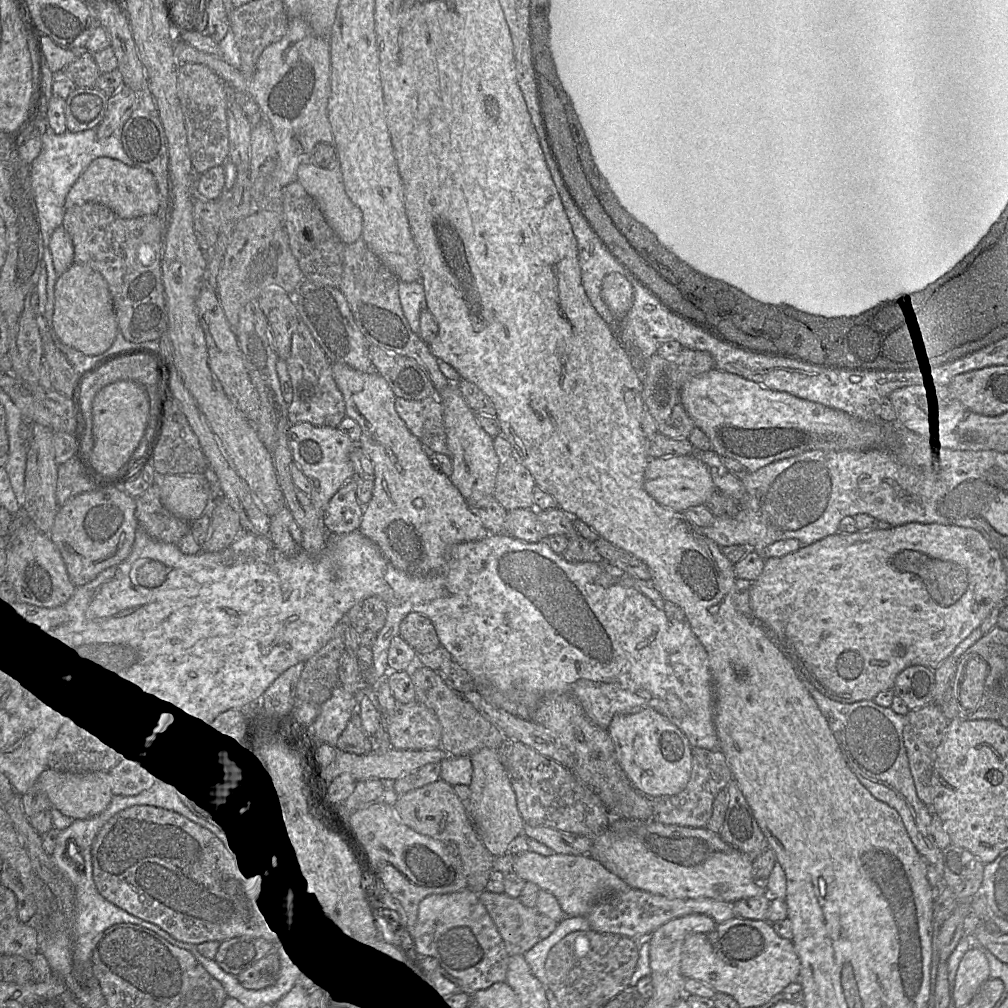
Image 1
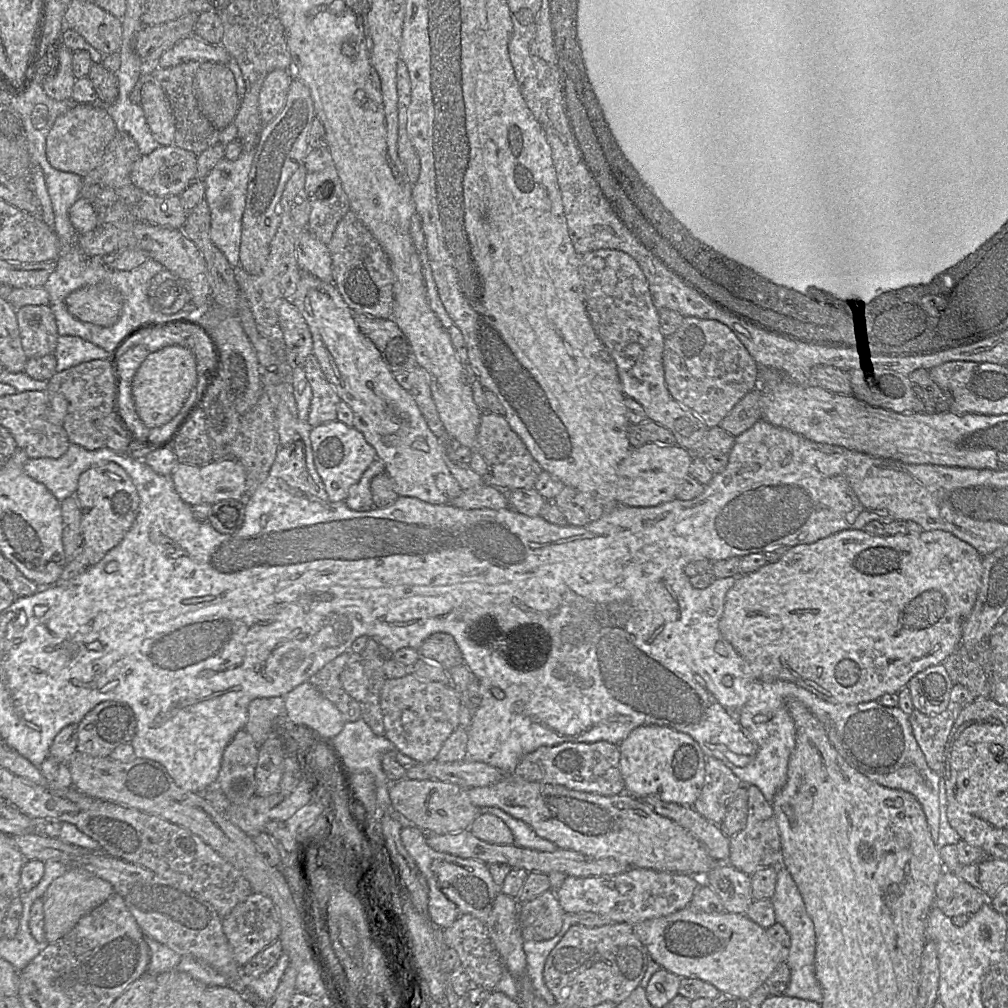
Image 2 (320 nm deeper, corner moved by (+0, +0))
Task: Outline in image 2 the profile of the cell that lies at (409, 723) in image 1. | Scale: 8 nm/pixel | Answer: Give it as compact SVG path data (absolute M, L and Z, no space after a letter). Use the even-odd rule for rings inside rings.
M410 669L402 678L386 679L380 693L380 707L385 737L420 764L434 760L446 739L459 727L460 698L452 684L421 680Z

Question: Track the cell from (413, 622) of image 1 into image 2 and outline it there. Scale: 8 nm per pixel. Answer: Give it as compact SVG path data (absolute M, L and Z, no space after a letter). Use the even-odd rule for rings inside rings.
M437 632L426 638L418 649L420 658L435 663L448 671L464 664L463 655L454 638L444 632Z

